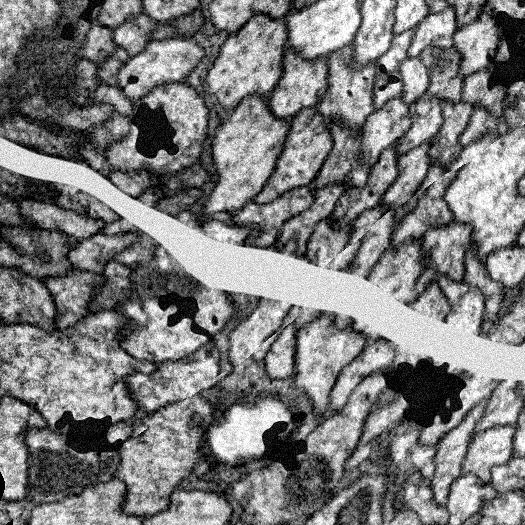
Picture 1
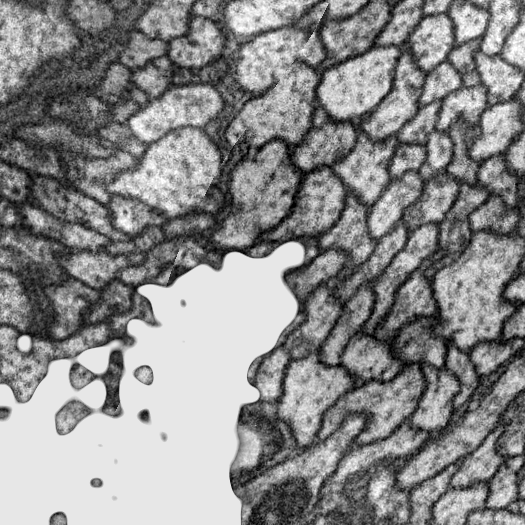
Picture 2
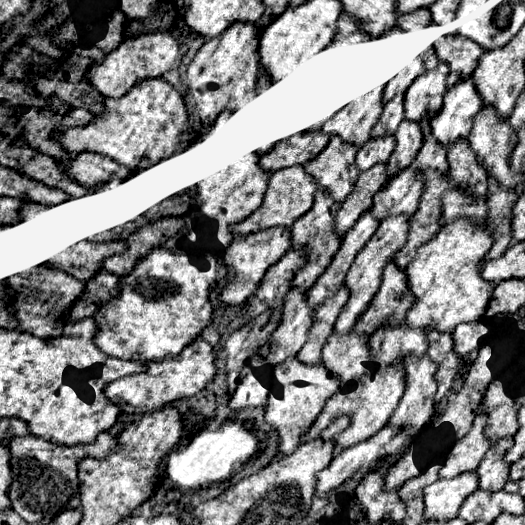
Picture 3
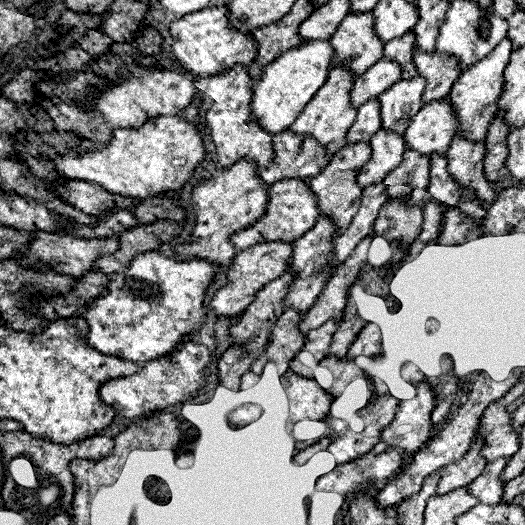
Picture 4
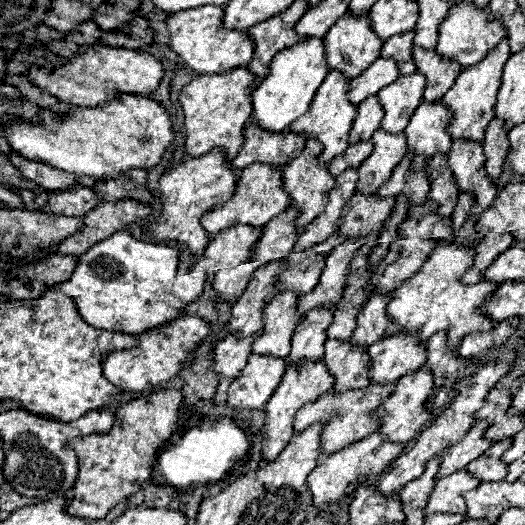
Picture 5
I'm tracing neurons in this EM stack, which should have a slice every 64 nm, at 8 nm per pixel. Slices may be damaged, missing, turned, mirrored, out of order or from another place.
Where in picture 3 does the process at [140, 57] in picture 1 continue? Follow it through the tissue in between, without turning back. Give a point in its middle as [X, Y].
[149, 56]

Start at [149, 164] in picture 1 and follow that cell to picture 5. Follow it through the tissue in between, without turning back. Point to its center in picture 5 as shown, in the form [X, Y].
[131, 134]

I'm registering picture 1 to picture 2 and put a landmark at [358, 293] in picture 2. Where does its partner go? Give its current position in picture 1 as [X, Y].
[352, 234]

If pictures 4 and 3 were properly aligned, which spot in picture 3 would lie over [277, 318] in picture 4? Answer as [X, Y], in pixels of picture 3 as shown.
[274, 308]

